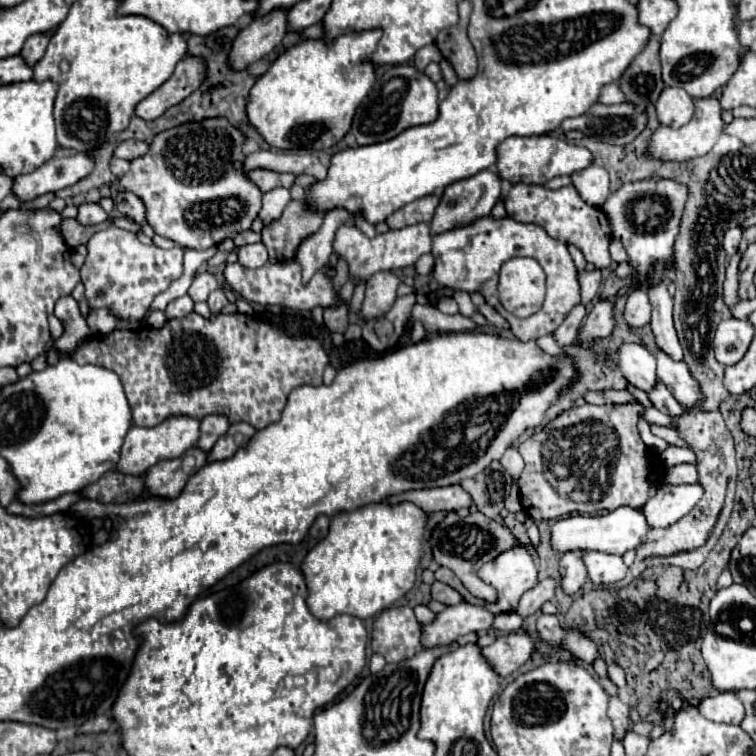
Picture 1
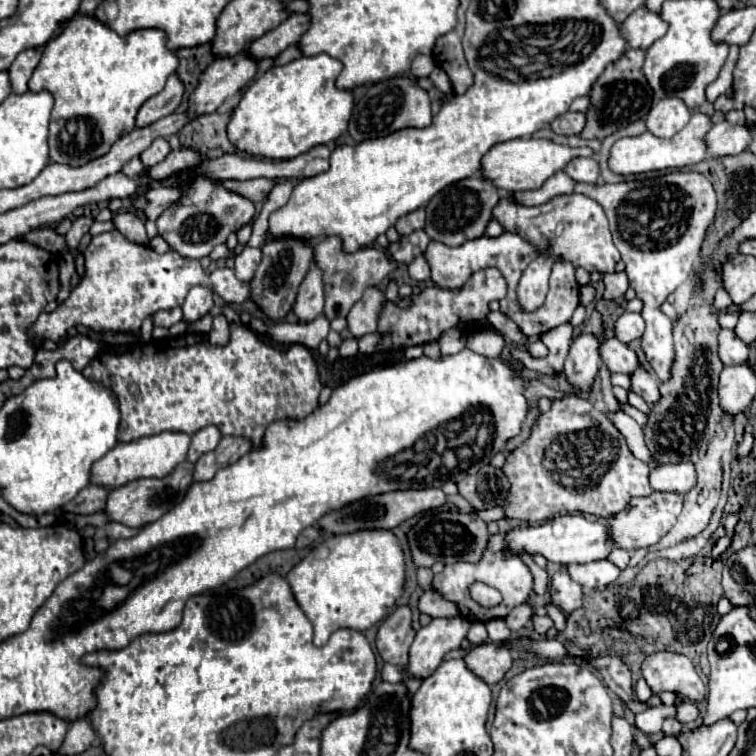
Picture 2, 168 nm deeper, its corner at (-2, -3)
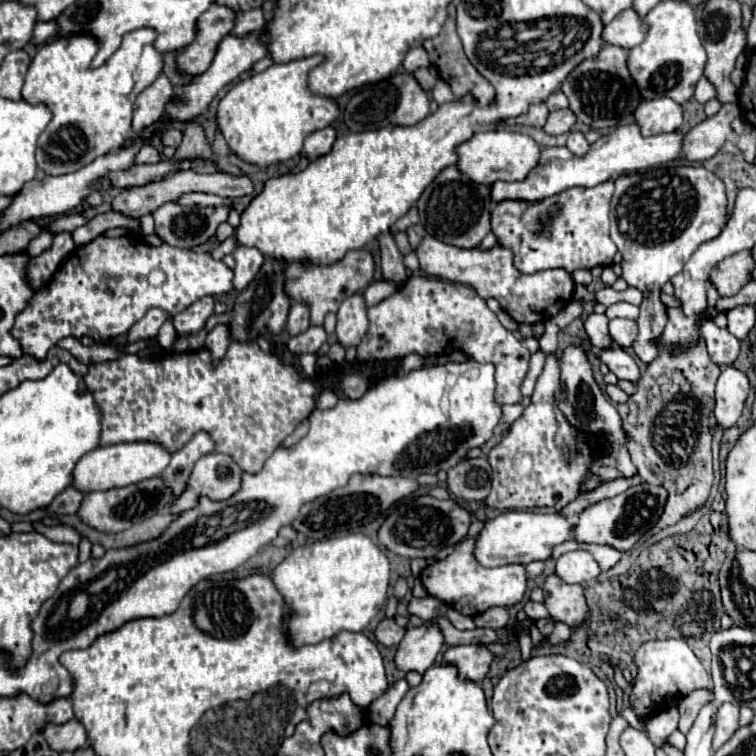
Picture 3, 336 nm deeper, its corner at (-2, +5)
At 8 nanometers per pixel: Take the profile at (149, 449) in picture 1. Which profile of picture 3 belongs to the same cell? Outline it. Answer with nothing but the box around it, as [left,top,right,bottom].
[72,442,170,492]

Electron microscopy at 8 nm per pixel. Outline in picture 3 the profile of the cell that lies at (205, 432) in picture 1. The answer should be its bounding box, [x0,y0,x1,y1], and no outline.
[160,432,214,500]

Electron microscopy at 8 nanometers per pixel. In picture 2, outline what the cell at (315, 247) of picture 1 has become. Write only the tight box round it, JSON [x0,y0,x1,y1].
[294,264,324,322]

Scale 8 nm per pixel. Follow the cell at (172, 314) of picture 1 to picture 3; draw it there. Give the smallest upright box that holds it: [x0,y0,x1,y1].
[126,308,170,344]

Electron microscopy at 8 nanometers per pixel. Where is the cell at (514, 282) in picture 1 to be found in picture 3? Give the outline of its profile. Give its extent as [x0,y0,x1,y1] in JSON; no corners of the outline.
[492,178,616,274]

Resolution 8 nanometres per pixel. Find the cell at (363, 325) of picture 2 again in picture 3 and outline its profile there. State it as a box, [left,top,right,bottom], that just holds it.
[336,294,368,348]

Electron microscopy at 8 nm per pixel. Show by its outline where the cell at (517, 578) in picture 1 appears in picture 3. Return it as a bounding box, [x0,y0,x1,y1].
[420,538,526,616]

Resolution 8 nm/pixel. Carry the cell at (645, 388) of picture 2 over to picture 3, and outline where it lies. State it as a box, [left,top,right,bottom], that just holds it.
[600,346,640,382]

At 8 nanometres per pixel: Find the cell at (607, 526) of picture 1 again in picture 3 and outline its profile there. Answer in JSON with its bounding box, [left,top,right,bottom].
[474,512,572,568]

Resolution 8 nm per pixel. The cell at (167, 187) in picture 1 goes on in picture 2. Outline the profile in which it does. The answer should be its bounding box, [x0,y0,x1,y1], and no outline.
[148,148,256,260]

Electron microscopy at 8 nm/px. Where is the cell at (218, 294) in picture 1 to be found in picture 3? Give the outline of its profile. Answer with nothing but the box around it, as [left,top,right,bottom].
[206,324,230,362]

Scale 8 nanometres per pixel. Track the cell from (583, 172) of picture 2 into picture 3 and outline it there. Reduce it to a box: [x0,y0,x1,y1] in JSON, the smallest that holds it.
[566,132,588,156]

